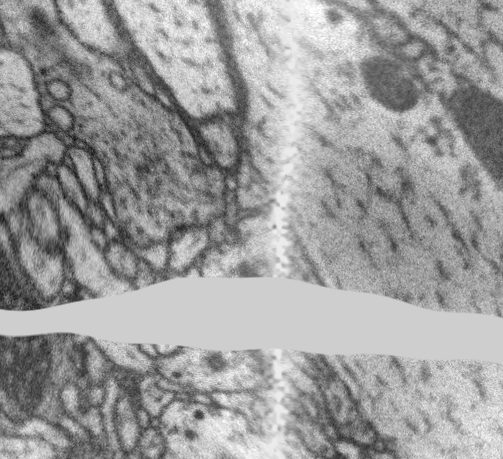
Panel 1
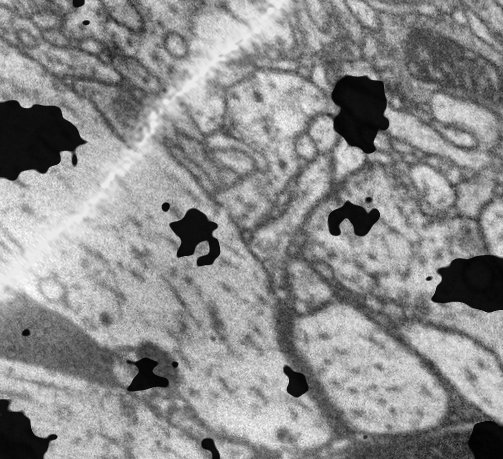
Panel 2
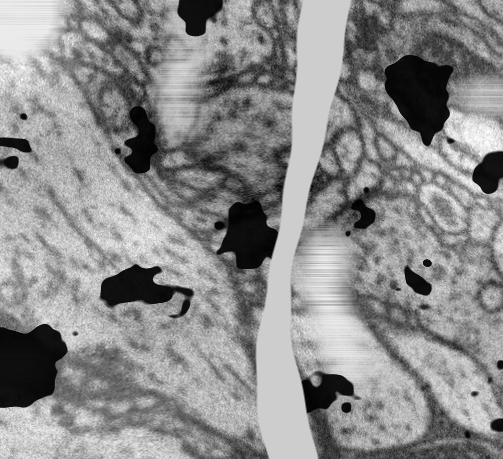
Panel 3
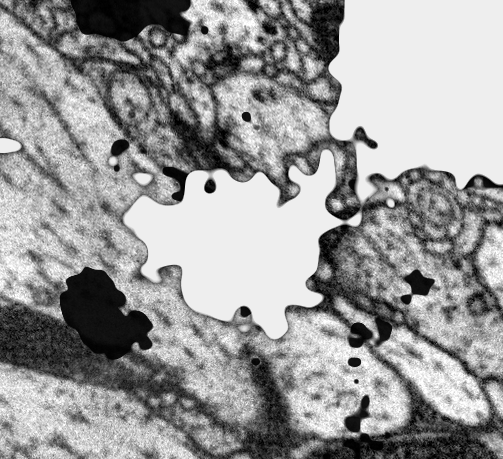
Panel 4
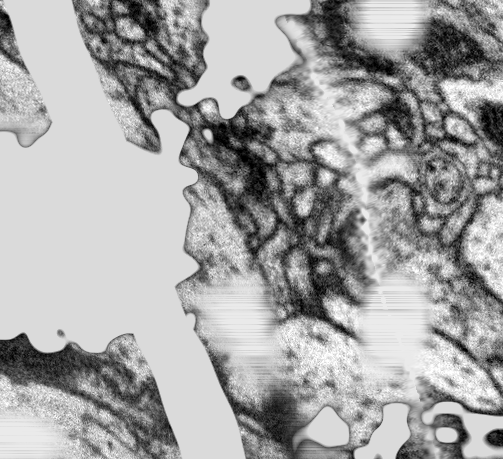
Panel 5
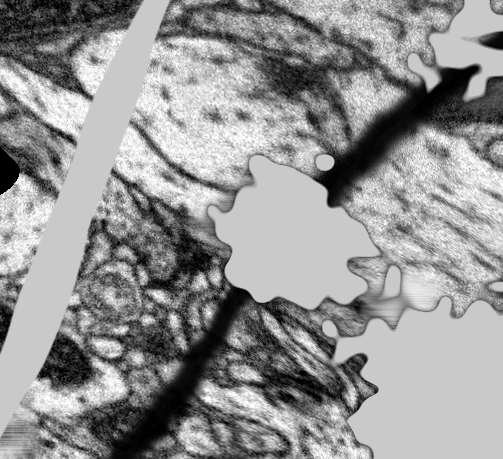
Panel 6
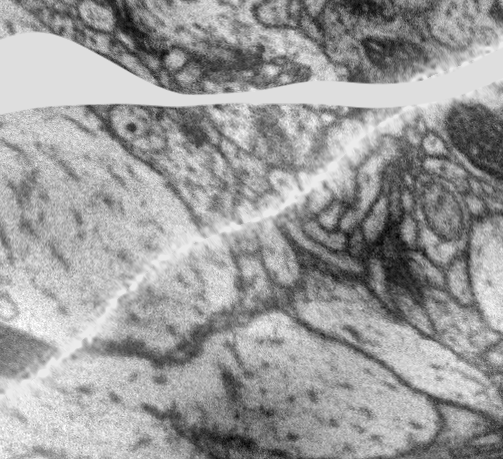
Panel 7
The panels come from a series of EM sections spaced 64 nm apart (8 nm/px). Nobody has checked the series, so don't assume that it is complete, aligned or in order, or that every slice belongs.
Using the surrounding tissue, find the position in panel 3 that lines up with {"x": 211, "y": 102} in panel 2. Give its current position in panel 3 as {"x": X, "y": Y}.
{"x": 176, "y": 121}

